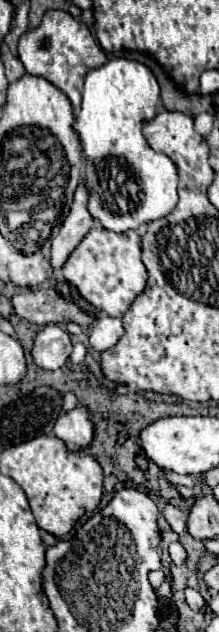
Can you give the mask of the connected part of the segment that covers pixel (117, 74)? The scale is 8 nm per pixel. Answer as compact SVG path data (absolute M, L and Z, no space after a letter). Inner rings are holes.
M110 57L108 62L96 70L90 70L84 82L82 92L82 108L78 112L78 120L74 124L74 130L80 134L82 150L88 160L84 178L90 180L90 202L88 208L92 216L108 230L114 232L126 232L128 228L140 226L144 220L148 220L148 206L160 204L160 216L170 214L178 202L178 172L174 162L166 158L164 154L154 152L144 134L142 134L142 122L154 118L158 110L160 87L156 82L156 76L152 70L138 62L123 57ZM106 158L124 158L126 168L130 172L130 178L138 184L138 202L128 212L110 212L104 196L100 194L98 186L98 164Z

